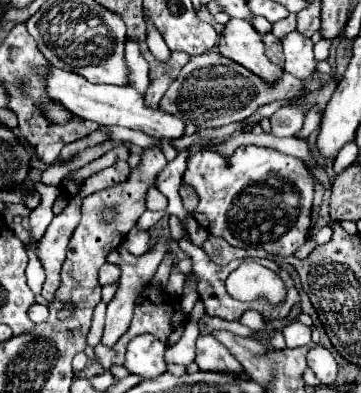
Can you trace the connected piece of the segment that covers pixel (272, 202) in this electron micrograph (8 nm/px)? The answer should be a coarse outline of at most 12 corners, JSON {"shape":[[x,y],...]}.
{"shape":[[240,146],[190,156],[192,216],[230,246],[292,256],[314,180],[300,158]]}

